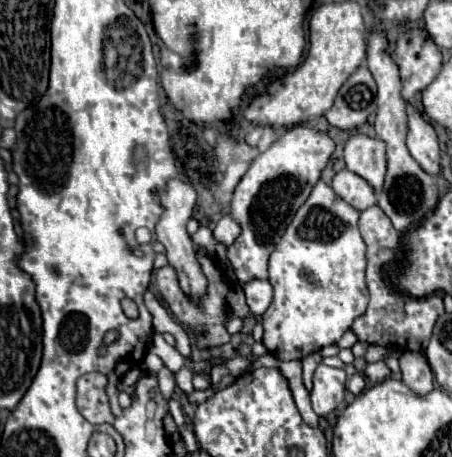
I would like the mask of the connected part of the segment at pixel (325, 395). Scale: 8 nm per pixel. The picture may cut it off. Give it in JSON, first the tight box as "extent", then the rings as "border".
{"extent":[311,364,345,416],"border":[[[319,364],[313,374],[311,402],[317,416],[327,416],[345,398],[345,370]]]}

